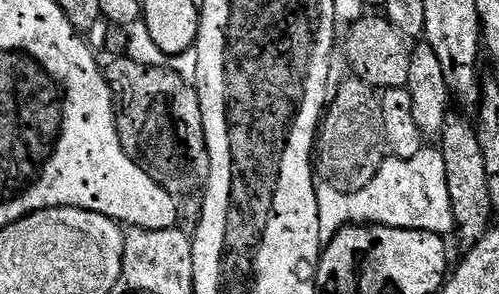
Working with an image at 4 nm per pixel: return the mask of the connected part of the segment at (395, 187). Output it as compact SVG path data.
M423 148L411 159L387 157L387 162L374 174L374 179L367 186L345 194L342 190L333 190L333 185L322 184L317 187L318 196L318 229L323 235L333 236L349 224L373 224L375 226L391 226L401 230L427 230L433 234L449 235L450 229L455 229L452 204L449 200L448 184L445 176L445 162L441 149Z

